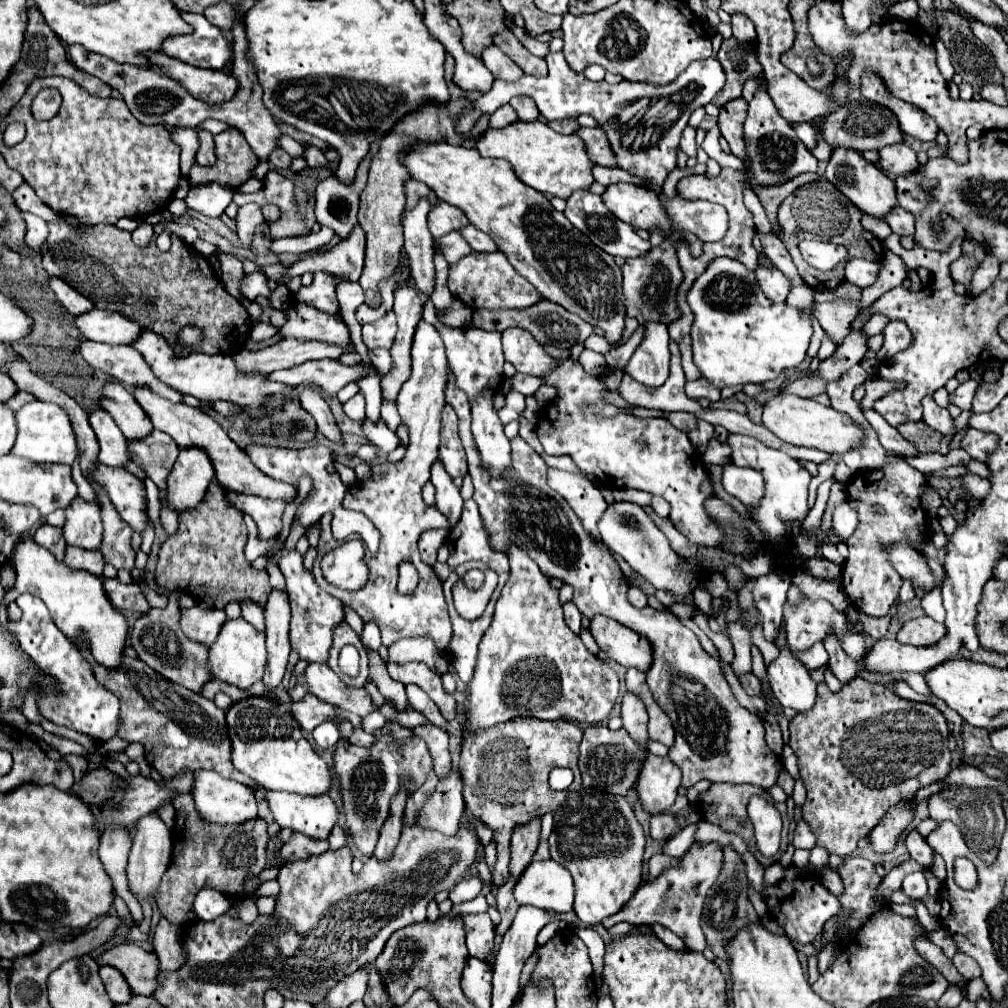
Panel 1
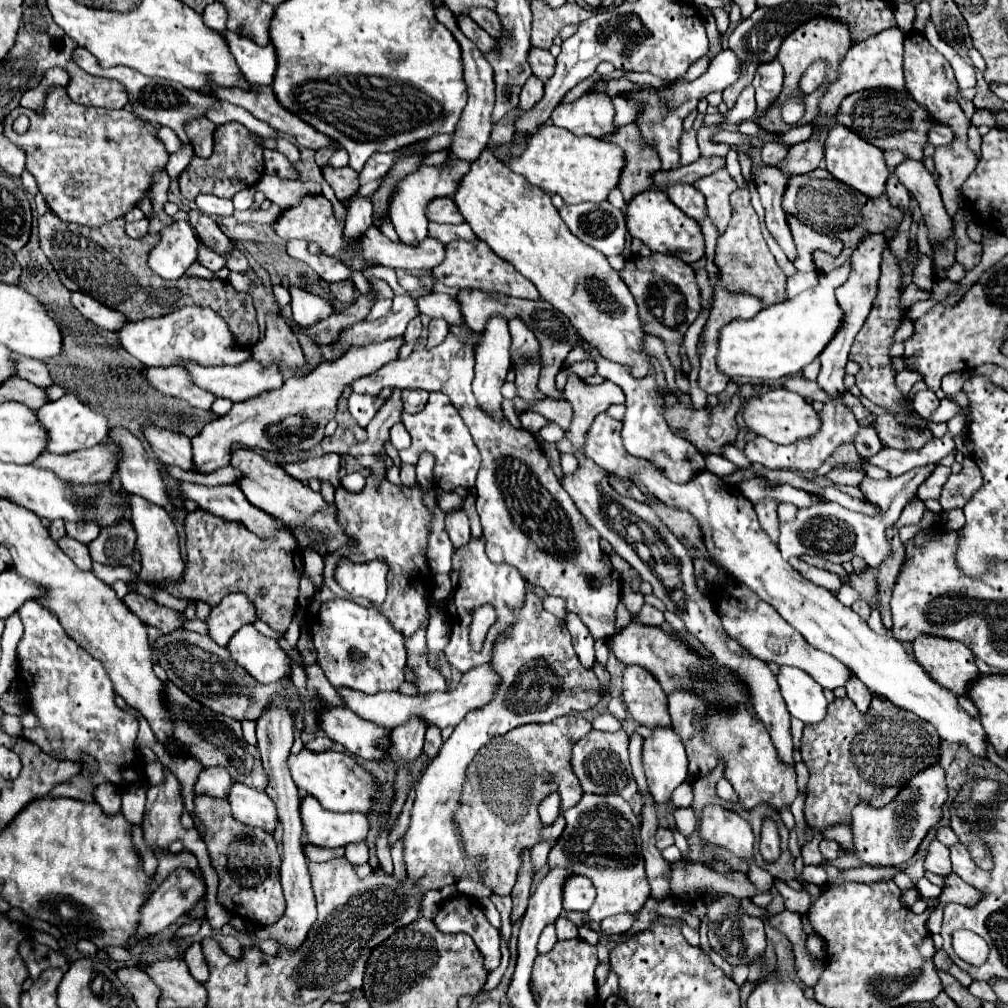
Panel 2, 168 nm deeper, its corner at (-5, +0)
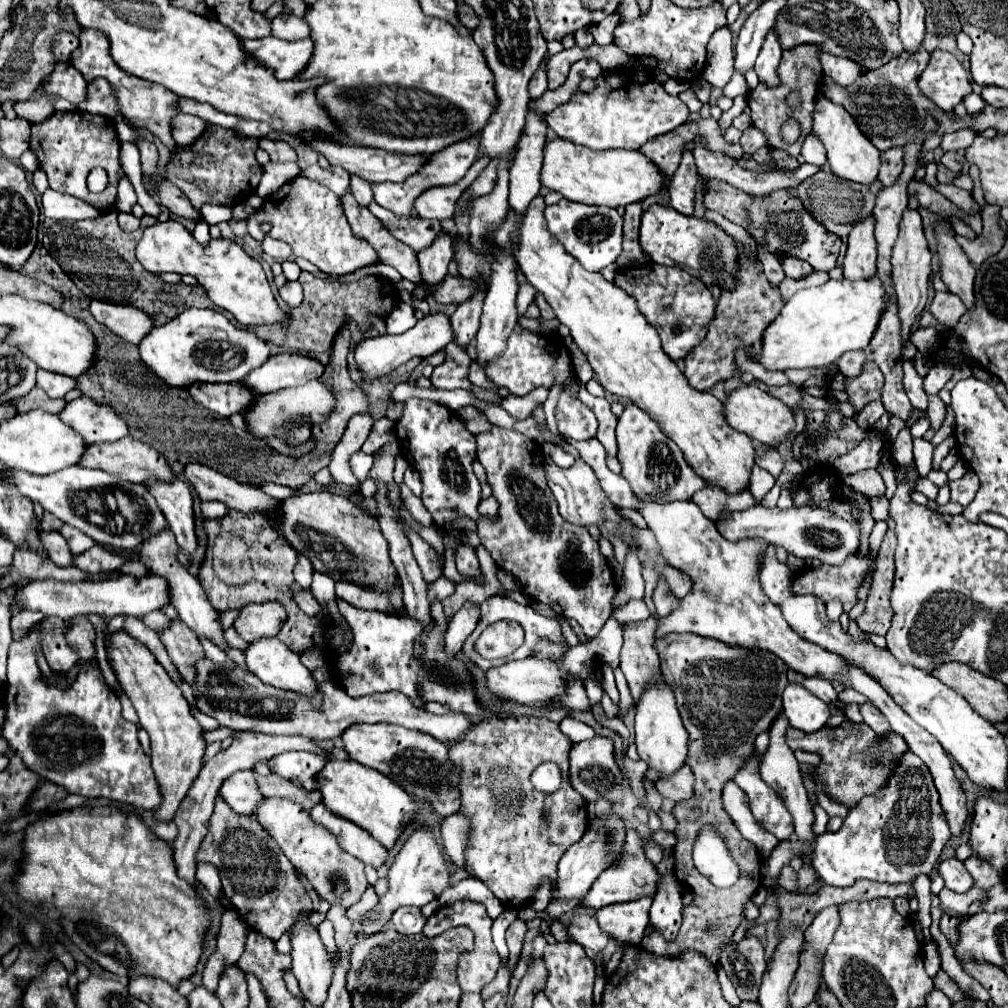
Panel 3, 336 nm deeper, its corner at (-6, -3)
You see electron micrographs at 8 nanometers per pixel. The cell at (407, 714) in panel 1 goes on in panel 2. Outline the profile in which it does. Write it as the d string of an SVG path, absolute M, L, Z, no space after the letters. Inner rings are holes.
M477 666L471 672L463 674L459 686L455 690L449 690L449 692L429 692L427 696L407 696L407 694L401 694L397 690L363 694L363 692L357 692L353 688L351 690L335 688L335 692L341 696L341 700L347 708L351 708L363 720L369 720L377 726L385 726L391 730L391 728L397 728L397 726L401 726L401 724L405 724L417 716L417 718L425 720L427 726L437 726L439 730L443 730L447 726L457 726L469 710L481 708L483 704L487 704L493 698L493 688L497 682L499 680L491 672L489 666Z

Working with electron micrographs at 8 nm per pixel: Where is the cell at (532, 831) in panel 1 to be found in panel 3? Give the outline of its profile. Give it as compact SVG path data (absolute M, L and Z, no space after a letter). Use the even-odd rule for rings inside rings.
M516 919L508 931L506 931L506 943L508 943L508 949L510 949L510 957L508 957L508 967L510 967L510 973L514 973L514 967L520 959L520 951L522 951L522 943L524 943L524 935L526 935L526 923Z

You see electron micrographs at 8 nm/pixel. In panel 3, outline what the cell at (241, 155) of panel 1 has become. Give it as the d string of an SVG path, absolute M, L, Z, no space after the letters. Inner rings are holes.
M208 125L206 131L198 137L198 143L176 149L178 157L176 153L172 155L164 177L172 181L190 199L196 211L200 211L206 203L234 207L244 203L260 183L262 167L256 161L256 149L256 139L238 139L234 137L232 129Z

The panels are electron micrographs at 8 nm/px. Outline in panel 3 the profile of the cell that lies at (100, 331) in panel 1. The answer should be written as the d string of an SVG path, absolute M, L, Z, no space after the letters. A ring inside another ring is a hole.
M186 309L170 323L154 327L140 343L142 361L172 387L190 387L190 383L230 383L244 381L250 371L270 357L268 343L252 331L234 327L222 313L212 309Z

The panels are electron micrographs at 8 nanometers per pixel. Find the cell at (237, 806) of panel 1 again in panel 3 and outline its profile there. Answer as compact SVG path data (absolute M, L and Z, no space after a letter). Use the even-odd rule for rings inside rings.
M266 799L262 807L258 807L256 817L258 823L276 839L292 865L310 881L310 885L322 899L326 899L330 905L342 905L346 909L360 901L362 893L368 887L364 863L346 853L326 827L310 819L308 811L288 799Z

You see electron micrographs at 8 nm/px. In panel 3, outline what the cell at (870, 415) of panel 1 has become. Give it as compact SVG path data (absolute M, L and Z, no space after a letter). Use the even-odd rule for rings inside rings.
M786 385L786 387L770 387L768 393L776 399L780 399L782 403L786 403L788 407L798 407L798 403L802 401L802 395L800 395L800 389L796 385Z

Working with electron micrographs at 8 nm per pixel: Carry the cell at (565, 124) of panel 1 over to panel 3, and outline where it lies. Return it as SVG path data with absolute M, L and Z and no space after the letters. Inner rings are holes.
M620 69L602 73L590 93L576 91L572 99L546 115L548 127L566 141L590 149L640 149L646 141L664 135L690 117L688 107L664 91L664 85L652 73L636 73L634 69Z

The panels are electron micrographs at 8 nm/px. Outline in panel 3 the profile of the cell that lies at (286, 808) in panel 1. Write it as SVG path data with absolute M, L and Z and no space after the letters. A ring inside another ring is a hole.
M318 803L312 811L310 817L324 825L326 829L330 829L336 837L338 843L342 845L342 849L346 849L350 855L356 855L360 861L364 861L366 865L372 865L374 869L378 869L380 865L386 863L388 859L388 849L384 849L368 831L364 831L362 827L342 819L340 815L334 815L332 811L328 811L322 803Z

